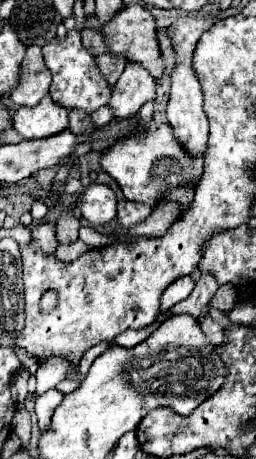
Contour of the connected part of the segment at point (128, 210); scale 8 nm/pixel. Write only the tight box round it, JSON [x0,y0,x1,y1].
[118,202,152,228]

